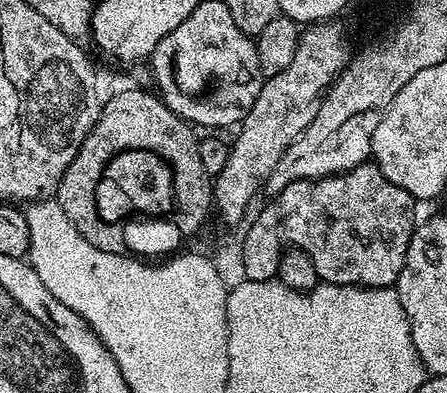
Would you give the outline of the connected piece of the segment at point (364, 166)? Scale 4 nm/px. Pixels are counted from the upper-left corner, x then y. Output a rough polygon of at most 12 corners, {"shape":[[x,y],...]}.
{"shape":[[372,161],[308,187],[317,276],[391,287],[416,207]]}

